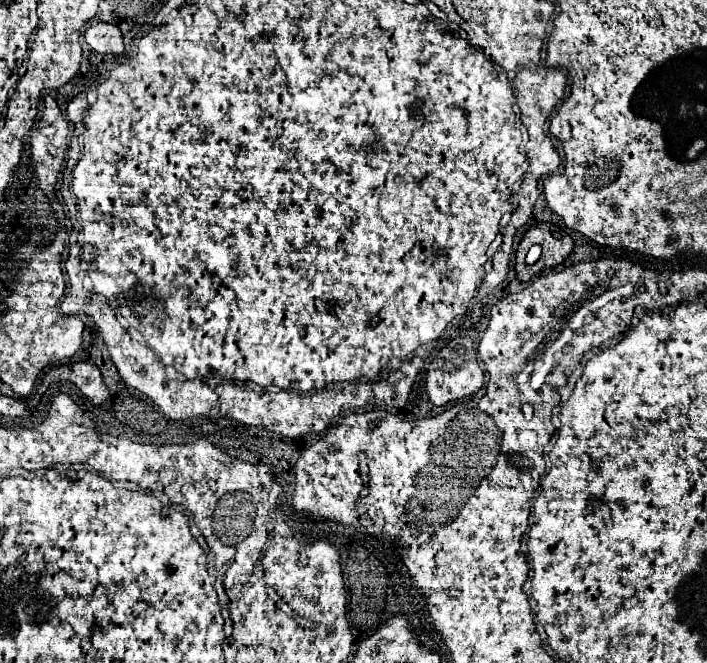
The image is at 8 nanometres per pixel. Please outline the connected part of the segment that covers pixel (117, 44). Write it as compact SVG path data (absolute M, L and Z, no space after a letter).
M96 24L96 26L90 26L84 32L84 40L88 42L88 46L94 52L120 54L124 50L122 32L120 32L118 26L112 26L112 24Z

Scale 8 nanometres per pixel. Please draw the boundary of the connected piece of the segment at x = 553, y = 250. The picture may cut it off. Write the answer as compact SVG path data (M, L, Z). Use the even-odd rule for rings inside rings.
M550 222L536 224L534 228L530 228L524 234L524 238L522 238L520 246L518 246L518 252L516 252L518 280L528 282L530 278L538 276L540 272L562 264L570 252L572 252L572 238L562 228L558 228L556 224L550 224ZM532 244L542 246L542 256L540 256L540 260L536 264L528 266L524 262L524 258L526 258L526 252L528 252L528 248Z

